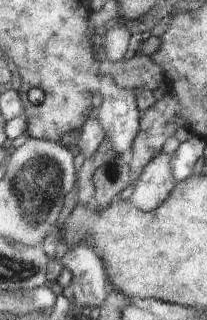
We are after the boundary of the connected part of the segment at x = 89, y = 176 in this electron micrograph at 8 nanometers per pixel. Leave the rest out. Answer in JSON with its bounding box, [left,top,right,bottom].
[78,140,111,207]

